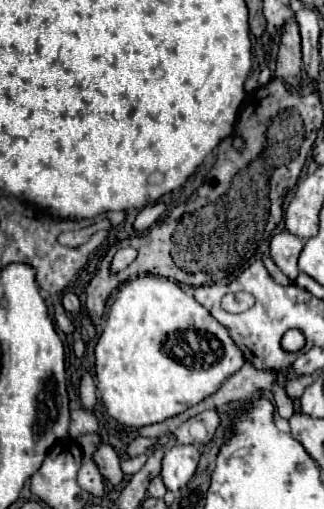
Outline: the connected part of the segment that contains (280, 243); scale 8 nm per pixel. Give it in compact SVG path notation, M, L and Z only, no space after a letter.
M281 231L271 239L271 259L291 281L295 281L299 275L297 257L301 249L303 249L303 239L299 239L289 231Z

